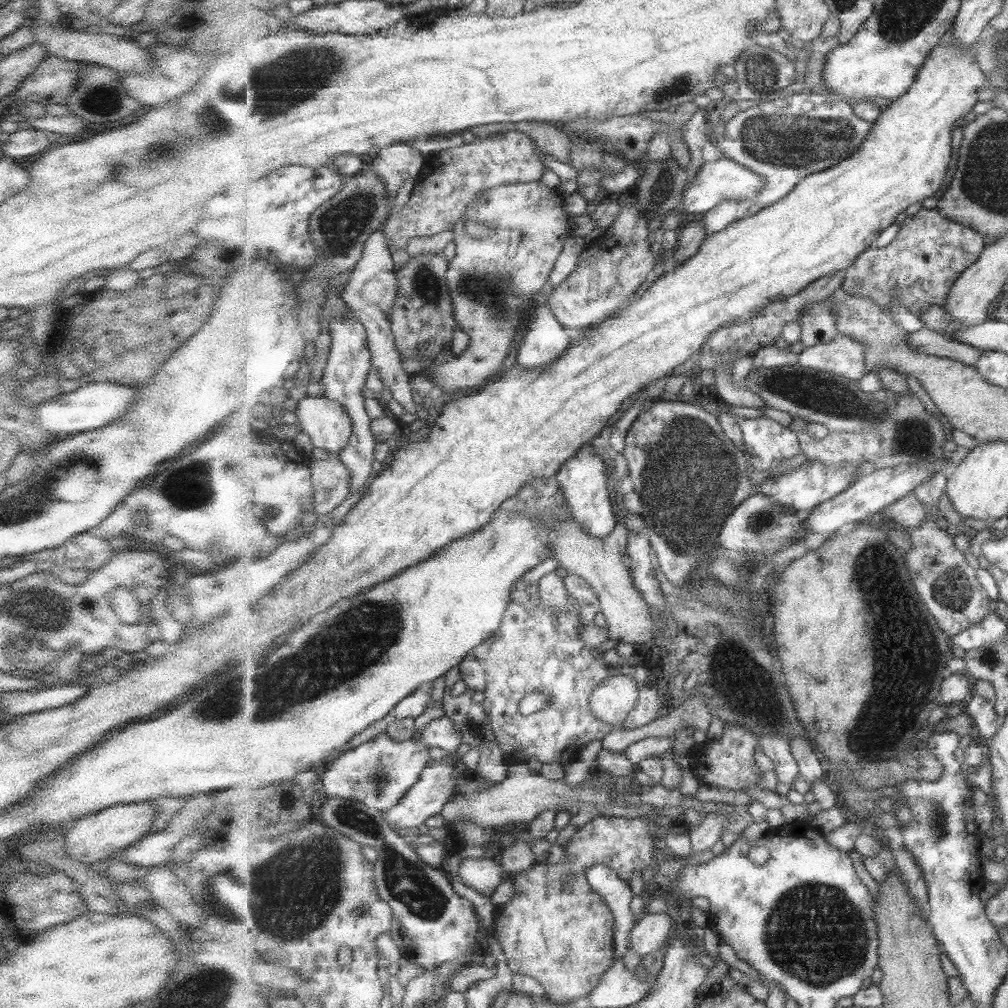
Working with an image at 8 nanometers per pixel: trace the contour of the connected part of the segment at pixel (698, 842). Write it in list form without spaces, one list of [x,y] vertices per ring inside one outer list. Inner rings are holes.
[[[705,813],[702,815],[700,825],[689,827],[689,835],[694,846],[694,854],[711,850],[726,830],[726,818],[721,813]]]

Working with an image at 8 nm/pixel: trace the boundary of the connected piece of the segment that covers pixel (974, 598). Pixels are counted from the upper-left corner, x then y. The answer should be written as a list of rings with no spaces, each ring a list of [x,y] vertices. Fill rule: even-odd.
[[[923,521],[919,526],[906,528],[905,531],[910,533],[913,543],[913,548],[905,553],[911,580],[940,629],[952,639],[974,624],[979,624],[990,613],[991,599],[977,580],[983,572],[976,563],[966,552],[955,548],[953,536],[940,522]]]

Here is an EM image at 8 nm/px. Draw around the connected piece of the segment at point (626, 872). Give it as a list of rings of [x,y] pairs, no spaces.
[[[605,817],[593,818],[579,829],[572,830],[564,841],[566,857],[562,863],[539,863],[522,873],[510,876],[514,886],[513,897],[497,907],[495,914],[495,935],[505,954],[507,966],[515,974],[532,976],[546,990],[546,996],[559,1003],[571,1004],[577,998],[585,997],[602,981],[611,967],[616,947],[615,915],[605,900],[593,891],[587,878],[587,869],[596,864],[610,866],[629,884],[637,870],[651,866],[655,858],[655,842],[651,836],[651,826],[644,817]]]

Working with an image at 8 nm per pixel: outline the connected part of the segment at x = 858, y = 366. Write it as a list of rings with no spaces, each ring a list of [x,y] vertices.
[[[837,335],[830,343],[816,344],[807,347],[799,355],[798,363],[803,368],[821,370],[821,372],[837,374],[849,380],[858,381],[869,372],[867,364],[868,346],[857,339]]]

